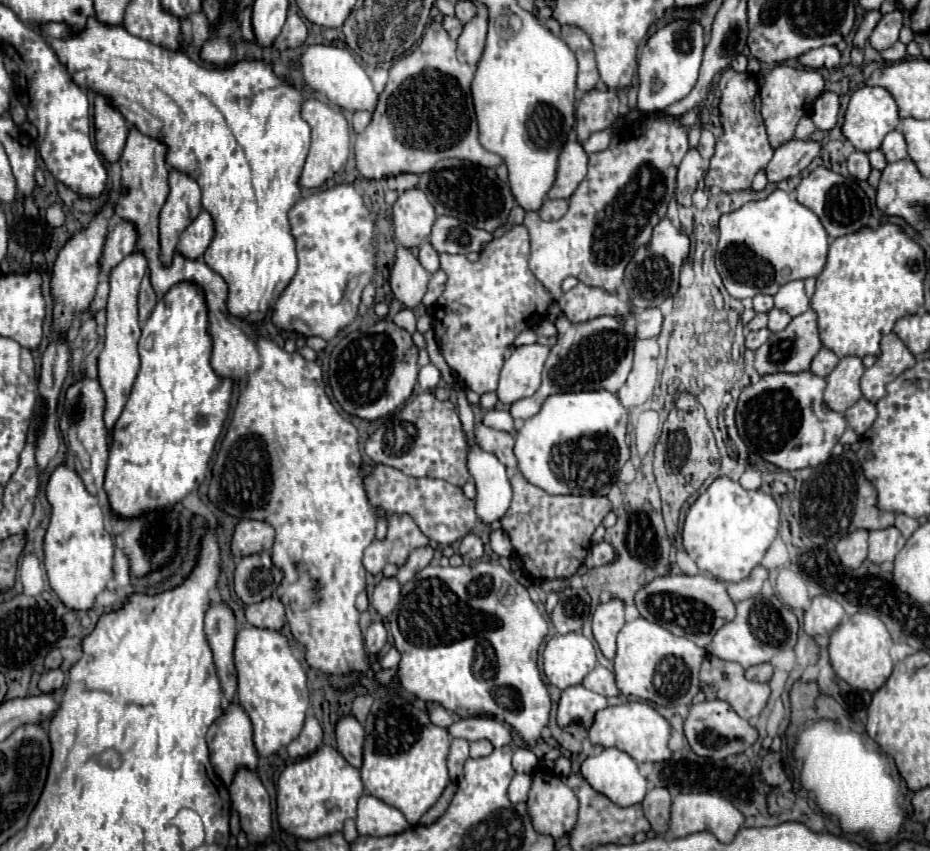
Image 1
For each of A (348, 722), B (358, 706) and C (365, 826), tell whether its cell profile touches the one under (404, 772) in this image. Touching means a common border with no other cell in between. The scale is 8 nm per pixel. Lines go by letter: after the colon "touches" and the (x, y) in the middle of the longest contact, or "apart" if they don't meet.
A: touches (362, 746)
B: touches (369, 711)
C: touches (391, 806)

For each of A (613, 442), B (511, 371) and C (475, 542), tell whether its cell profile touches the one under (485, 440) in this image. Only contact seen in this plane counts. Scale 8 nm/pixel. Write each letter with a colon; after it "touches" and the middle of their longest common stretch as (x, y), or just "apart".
A: touches (513, 451)
B: apart
C: apart

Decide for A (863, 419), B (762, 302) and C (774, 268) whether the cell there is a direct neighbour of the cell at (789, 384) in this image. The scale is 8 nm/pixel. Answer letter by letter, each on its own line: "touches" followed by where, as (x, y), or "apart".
A: touches (845, 419)
B: apart
C: apart

